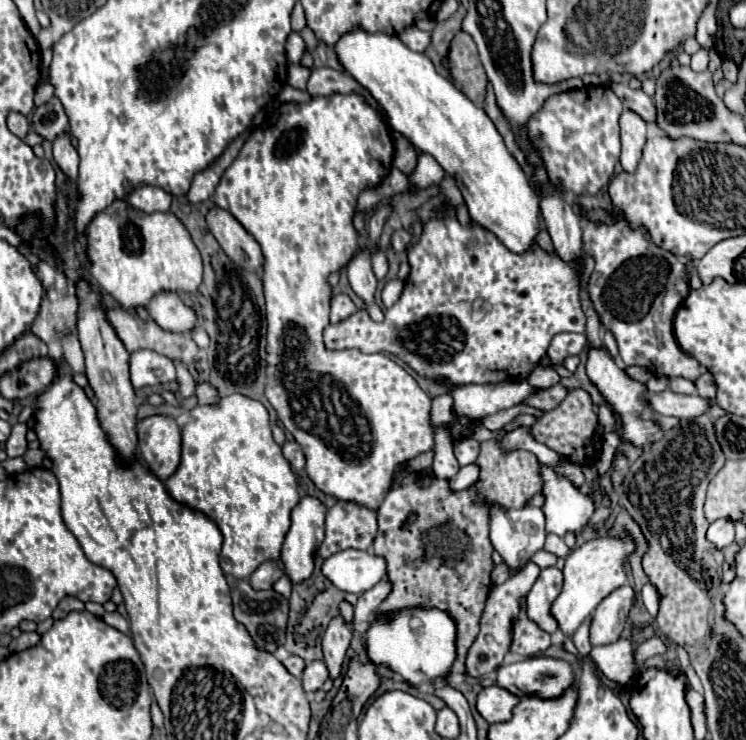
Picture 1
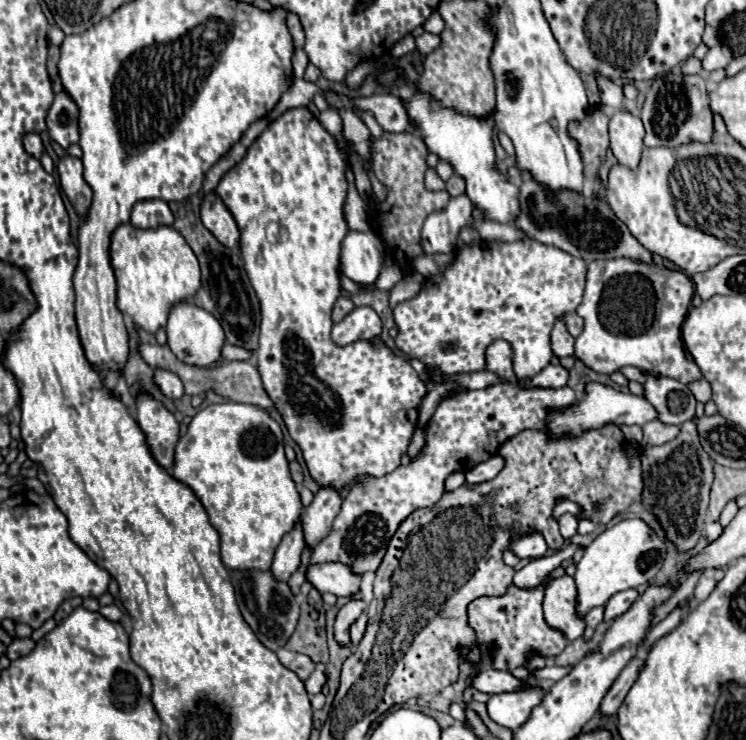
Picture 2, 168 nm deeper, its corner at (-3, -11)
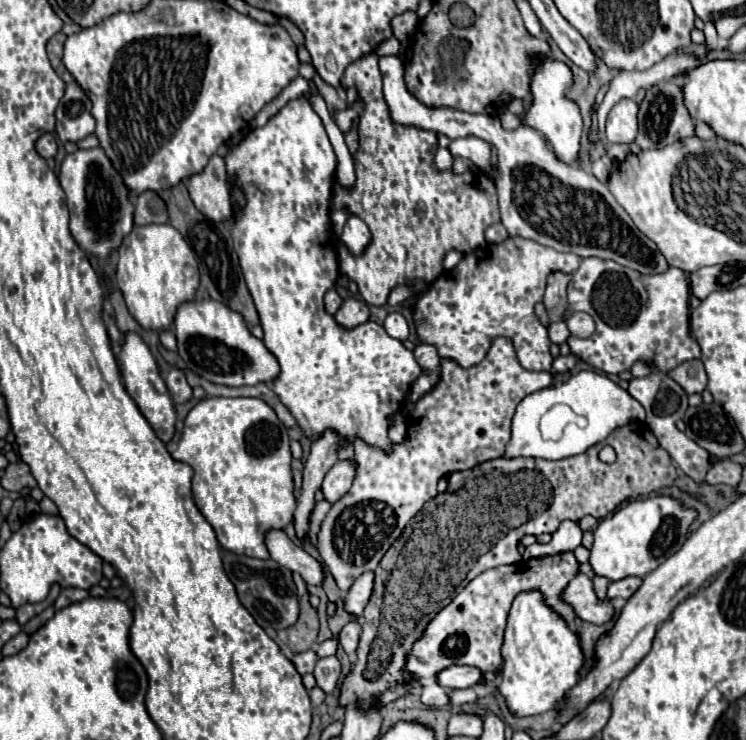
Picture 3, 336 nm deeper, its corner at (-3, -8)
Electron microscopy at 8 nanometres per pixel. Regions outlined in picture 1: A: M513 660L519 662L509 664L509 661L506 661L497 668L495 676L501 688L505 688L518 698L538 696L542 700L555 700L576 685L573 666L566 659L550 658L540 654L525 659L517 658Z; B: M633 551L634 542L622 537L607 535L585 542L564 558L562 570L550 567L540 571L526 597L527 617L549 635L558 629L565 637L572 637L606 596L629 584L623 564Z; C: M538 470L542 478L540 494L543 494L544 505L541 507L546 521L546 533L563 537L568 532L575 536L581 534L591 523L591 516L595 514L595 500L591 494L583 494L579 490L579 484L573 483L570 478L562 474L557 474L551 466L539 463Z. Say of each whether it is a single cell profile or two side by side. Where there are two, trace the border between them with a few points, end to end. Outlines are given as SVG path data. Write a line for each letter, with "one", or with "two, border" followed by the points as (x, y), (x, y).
A: one
B: two, border (562, 570), (560, 591), (549, 607), (549, 613), (558, 628)
C: one

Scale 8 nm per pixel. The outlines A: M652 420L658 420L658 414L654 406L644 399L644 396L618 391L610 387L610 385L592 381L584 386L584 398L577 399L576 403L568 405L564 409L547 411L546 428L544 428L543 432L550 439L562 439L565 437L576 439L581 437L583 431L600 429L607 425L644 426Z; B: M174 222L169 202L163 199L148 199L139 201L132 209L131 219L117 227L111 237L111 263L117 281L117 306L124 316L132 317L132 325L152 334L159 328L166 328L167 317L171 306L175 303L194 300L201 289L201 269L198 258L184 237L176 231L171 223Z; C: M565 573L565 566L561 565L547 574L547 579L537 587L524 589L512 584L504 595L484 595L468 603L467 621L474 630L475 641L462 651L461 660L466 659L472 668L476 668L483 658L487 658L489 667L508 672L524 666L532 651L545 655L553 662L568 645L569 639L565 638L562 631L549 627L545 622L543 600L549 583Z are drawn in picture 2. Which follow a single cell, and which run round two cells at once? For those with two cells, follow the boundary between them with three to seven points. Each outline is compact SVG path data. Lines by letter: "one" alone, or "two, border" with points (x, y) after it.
A: one
B: two, border (128, 222), (140, 228), (156, 228), (161, 225), (170, 226)
C: one

